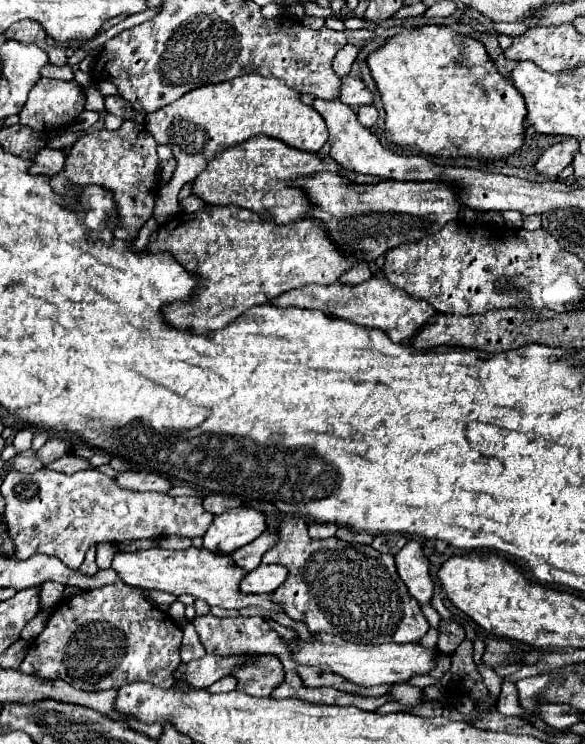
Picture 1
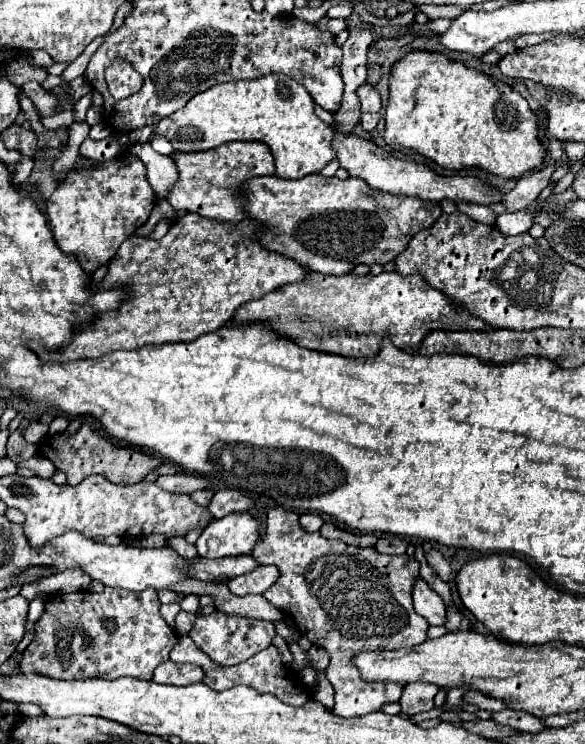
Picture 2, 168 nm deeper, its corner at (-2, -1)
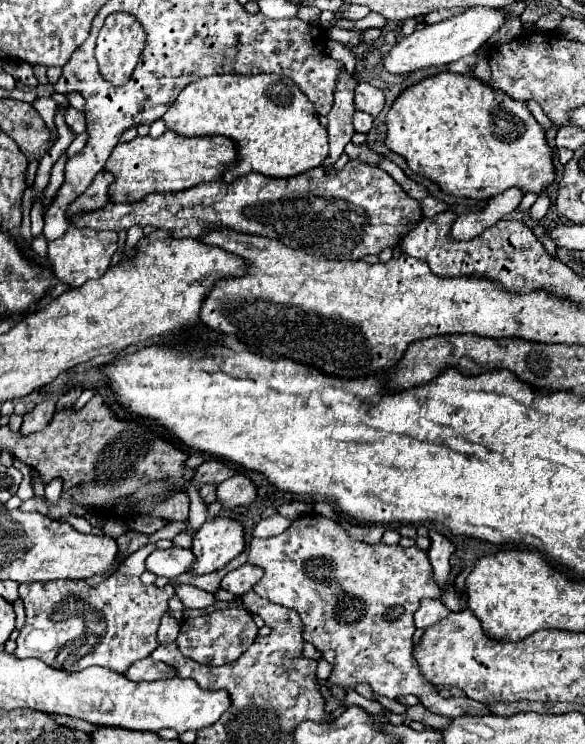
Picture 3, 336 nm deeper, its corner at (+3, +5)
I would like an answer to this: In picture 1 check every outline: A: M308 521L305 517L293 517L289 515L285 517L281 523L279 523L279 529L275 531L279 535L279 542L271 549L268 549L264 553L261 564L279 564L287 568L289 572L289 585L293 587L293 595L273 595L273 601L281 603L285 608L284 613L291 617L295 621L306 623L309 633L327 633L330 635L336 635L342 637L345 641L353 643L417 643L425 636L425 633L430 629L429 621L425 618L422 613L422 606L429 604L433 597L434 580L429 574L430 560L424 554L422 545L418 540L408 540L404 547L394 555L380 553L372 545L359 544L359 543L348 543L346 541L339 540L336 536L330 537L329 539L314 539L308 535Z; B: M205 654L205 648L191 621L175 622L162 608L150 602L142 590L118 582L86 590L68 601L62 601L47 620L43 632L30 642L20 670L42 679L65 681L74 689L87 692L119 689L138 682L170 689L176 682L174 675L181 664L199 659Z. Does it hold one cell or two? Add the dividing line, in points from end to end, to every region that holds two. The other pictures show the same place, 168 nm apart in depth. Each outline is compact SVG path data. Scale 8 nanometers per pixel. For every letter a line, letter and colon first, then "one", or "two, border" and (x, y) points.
A: two, border (394, 556), (396, 573), (408, 593), (421, 606)
B: two, border (181, 623), (182, 637), (179, 656), (182, 662)

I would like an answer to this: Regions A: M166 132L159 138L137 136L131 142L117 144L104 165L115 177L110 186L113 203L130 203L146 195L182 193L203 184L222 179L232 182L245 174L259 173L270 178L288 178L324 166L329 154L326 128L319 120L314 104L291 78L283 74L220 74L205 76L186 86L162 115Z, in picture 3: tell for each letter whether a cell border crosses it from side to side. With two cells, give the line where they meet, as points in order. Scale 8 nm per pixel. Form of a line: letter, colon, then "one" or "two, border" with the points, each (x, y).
A: two, border (167, 129), (190, 137), (228, 137), (235, 144), (237, 159), (236, 164), (221, 178)

